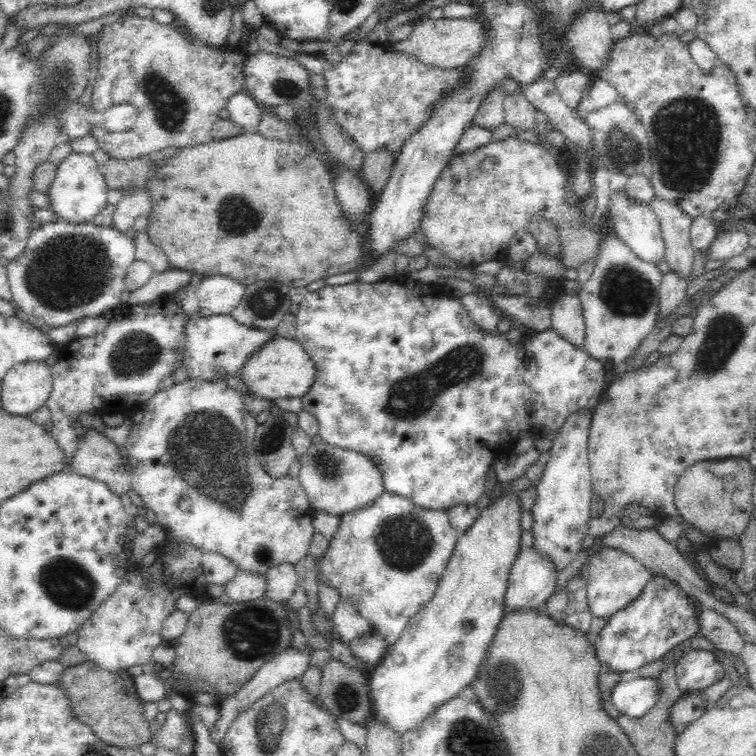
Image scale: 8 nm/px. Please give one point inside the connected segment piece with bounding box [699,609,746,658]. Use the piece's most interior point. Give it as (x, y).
(716, 629)

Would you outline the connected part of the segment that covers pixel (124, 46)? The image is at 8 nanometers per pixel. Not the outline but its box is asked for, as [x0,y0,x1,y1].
[90,14,247,160]

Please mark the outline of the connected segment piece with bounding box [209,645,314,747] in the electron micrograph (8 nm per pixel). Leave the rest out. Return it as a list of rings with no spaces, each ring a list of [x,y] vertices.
[[[306,646],[304,650],[296,650],[296,648],[288,647],[286,650],[280,651],[272,660],[268,660],[268,663],[264,664],[256,673],[255,676],[236,694],[224,698],[223,702],[218,704],[220,709],[220,718],[218,722],[210,728],[210,735],[212,740],[219,747],[228,732],[229,724],[235,719],[235,716],[247,706],[253,705],[260,697],[264,696],[269,690],[272,690],[275,686],[283,684],[288,680],[301,678],[306,670],[310,667],[310,654],[312,654],[314,648]]]

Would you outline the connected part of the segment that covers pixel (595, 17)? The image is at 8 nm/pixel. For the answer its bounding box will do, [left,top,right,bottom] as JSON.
[567,8,614,76]

